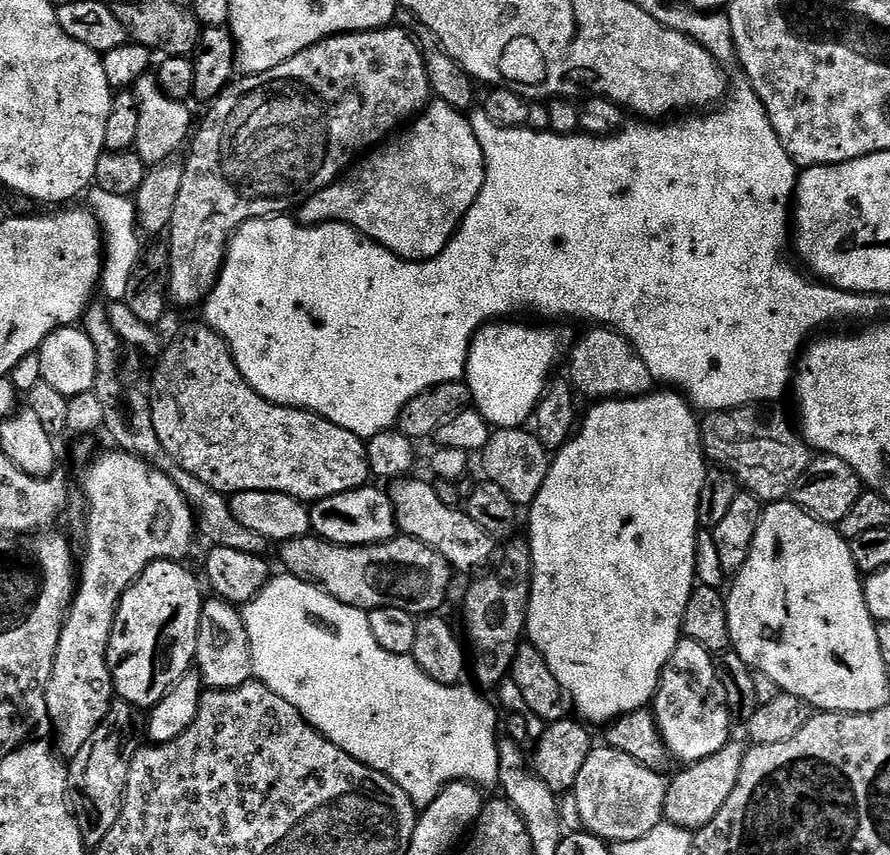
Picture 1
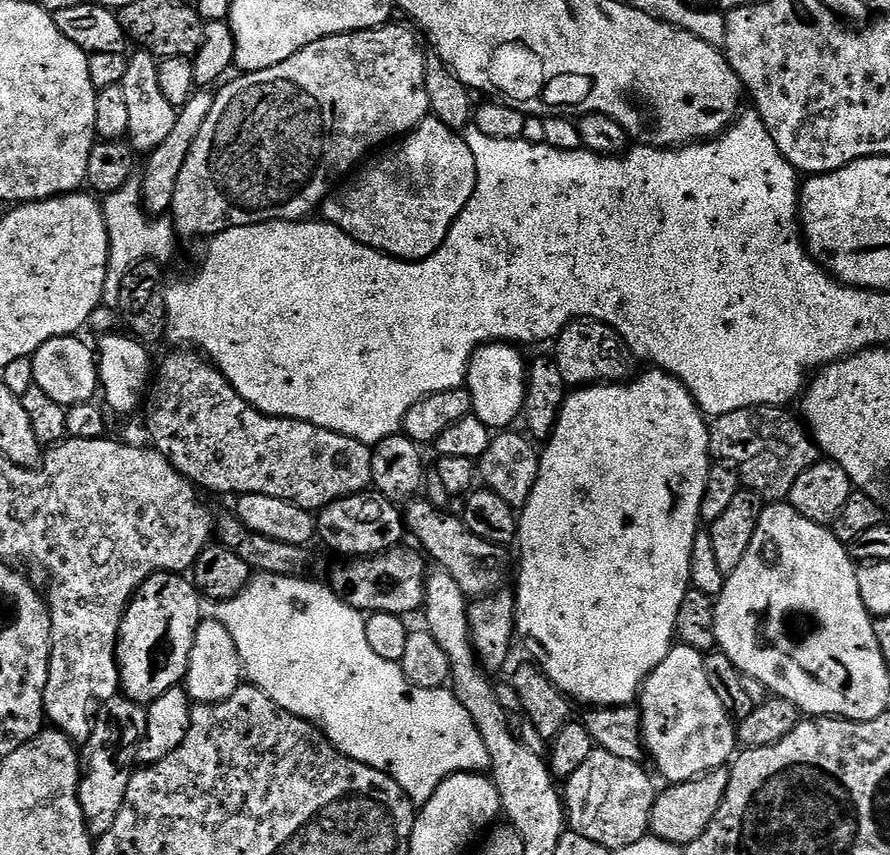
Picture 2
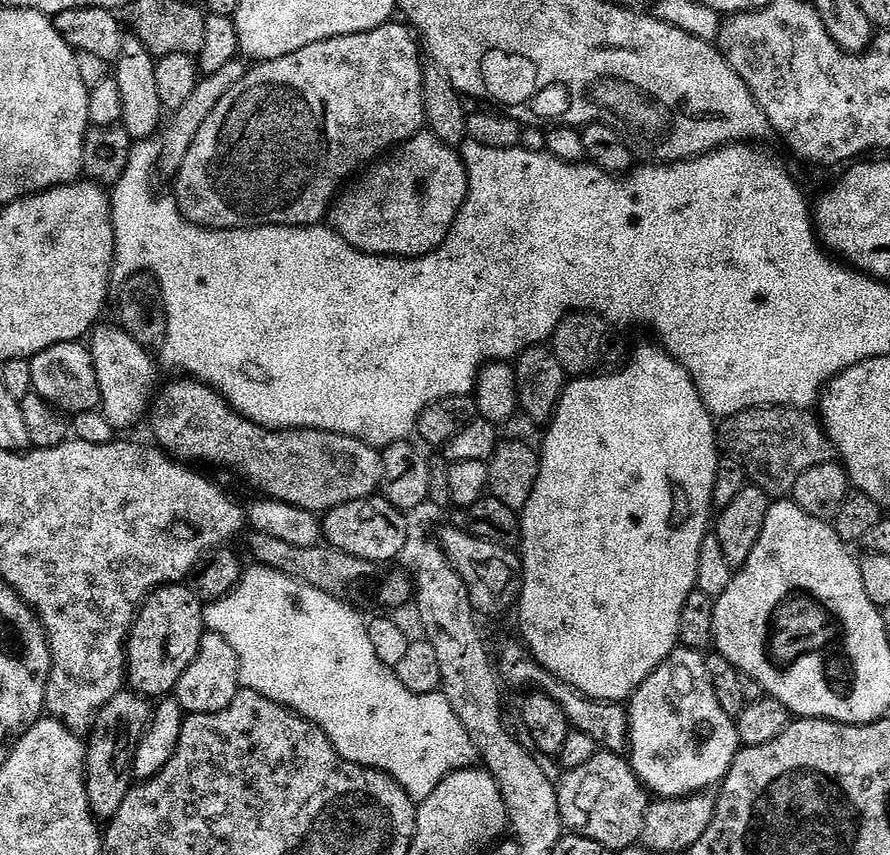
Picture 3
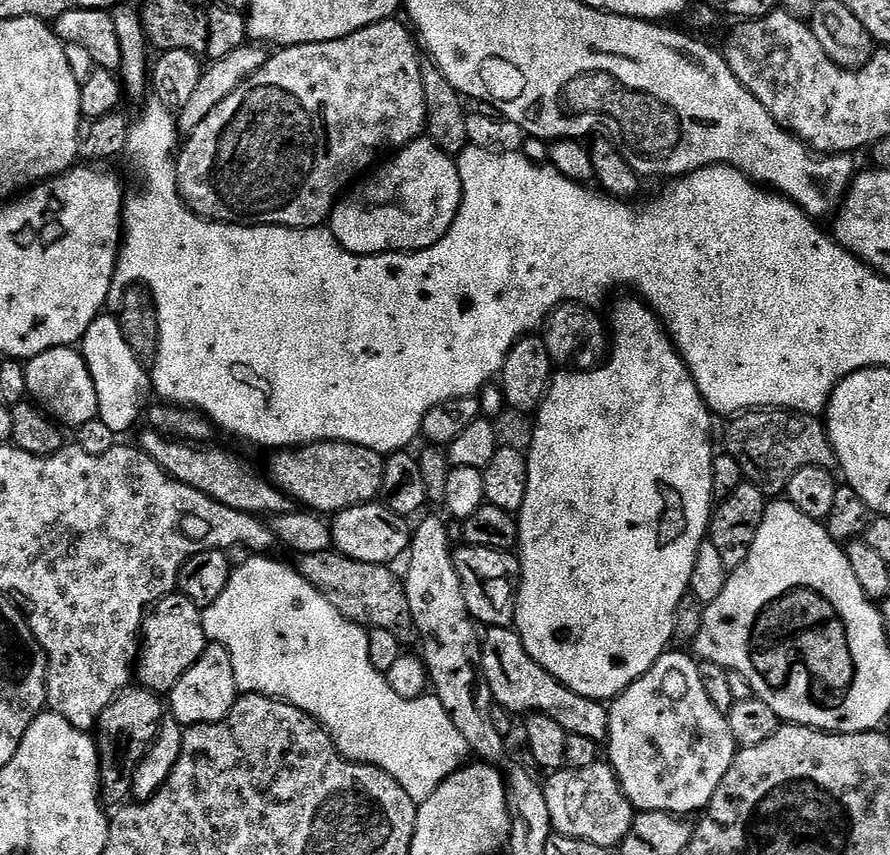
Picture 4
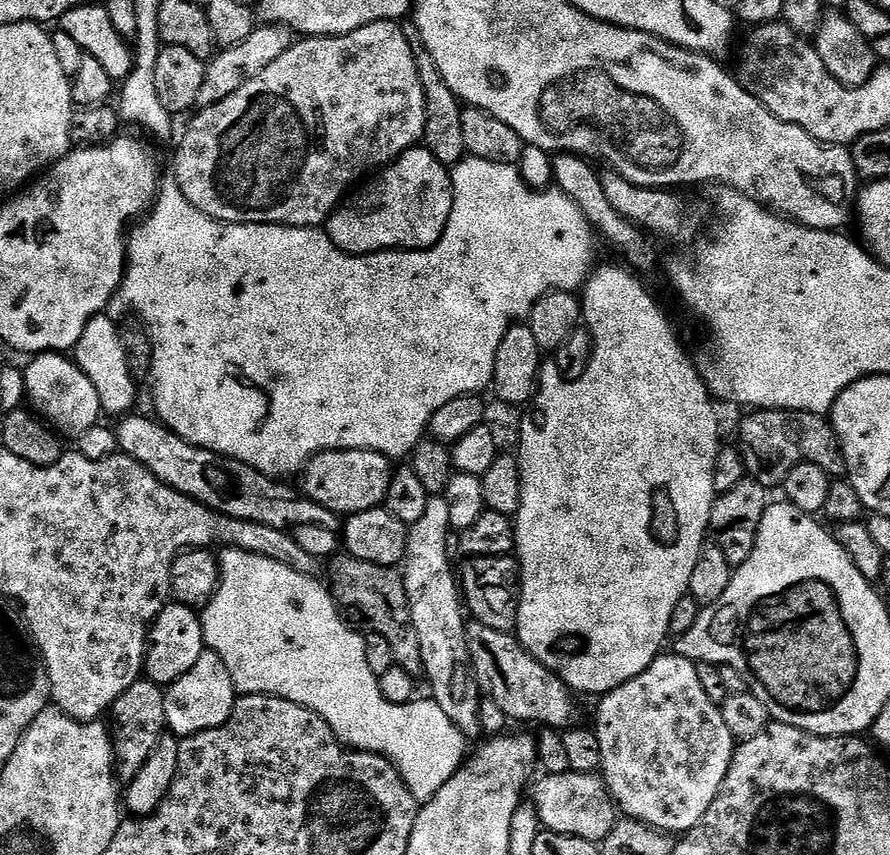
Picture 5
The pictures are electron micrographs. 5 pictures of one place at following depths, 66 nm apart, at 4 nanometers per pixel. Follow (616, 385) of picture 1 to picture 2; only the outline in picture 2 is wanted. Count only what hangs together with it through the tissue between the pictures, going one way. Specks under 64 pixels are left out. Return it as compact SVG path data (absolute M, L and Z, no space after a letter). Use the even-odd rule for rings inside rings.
M575 321L561 330L554 347L558 374L562 374L565 385L591 386L601 382L620 382L629 375L628 364L624 361L624 356L629 355L628 346L609 324Z

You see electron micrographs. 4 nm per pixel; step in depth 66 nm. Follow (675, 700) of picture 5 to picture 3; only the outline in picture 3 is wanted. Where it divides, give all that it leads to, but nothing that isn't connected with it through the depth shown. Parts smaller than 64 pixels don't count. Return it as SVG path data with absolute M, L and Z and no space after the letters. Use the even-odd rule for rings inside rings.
M673 650L668 657L636 687L626 704L628 746L634 774L653 797L674 800L693 792L712 790L728 775L734 758L740 753L735 719L727 716L707 676L705 657L696 650Z

